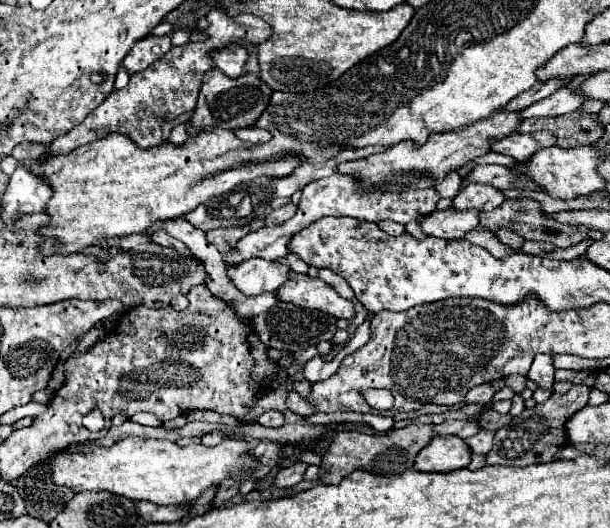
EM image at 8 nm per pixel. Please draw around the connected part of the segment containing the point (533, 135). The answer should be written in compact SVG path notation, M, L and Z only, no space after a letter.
M537 130L537 132L529 132L529 134L513 134L501 140L491 142L491 150L499 152L499 154L509 154L519 162L527 162L531 160L531 156L547 146L555 146L555 136L551 136L551 132L547 130Z

